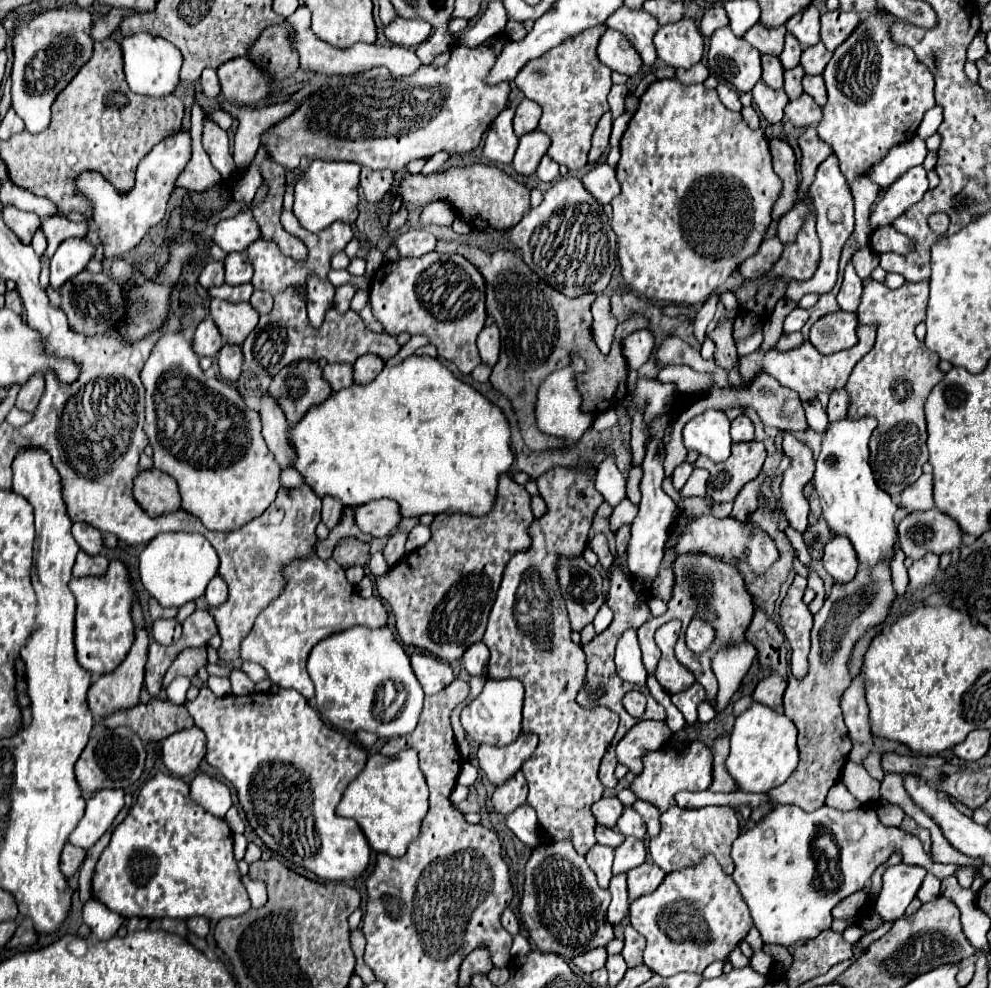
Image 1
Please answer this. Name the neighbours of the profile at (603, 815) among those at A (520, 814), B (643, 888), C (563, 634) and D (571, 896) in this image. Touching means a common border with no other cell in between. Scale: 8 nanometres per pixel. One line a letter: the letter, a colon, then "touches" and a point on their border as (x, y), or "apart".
A: apart
B: apart
C: touches (592, 811)
D: apart

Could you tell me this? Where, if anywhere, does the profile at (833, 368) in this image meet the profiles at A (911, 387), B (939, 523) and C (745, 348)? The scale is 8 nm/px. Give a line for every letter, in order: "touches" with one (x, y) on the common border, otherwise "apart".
A: touches (868, 351)
B: apart
C: touches (749, 354)

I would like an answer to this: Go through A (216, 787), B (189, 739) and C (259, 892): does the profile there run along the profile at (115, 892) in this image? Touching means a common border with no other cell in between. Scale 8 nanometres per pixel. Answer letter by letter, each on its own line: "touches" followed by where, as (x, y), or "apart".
A: touches (202, 806)
B: touches (175, 774)
C: touches (247, 893)

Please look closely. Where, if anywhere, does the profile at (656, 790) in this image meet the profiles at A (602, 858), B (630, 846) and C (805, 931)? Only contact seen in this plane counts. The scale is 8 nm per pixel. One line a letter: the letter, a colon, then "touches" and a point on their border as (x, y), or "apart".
A: apart
B: apart
C: touches (686, 790)

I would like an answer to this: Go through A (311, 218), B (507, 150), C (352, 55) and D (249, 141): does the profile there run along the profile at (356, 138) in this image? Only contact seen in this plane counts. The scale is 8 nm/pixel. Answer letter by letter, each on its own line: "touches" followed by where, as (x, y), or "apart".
A: touches (338, 159)
B: touches (492, 121)
C: touches (374, 67)
D: touches (279, 122)

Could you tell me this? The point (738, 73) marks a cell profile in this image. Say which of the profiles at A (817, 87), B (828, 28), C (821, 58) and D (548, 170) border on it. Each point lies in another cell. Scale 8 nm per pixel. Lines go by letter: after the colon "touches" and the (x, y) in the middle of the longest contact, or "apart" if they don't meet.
A: apart
B: apart
C: apart
D: apart

